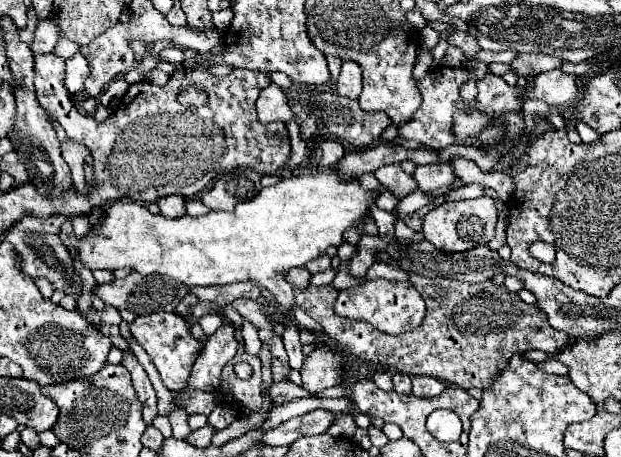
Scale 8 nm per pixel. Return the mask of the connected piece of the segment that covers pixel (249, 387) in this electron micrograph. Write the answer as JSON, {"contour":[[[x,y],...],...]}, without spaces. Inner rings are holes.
{"contour":[[[237,353],[225,367],[221,373],[221,385],[227,385],[227,391],[233,395],[231,407],[235,407],[241,413],[241,407],[255,413],[261,409],[263,405],[263,389],[261,389],[261,361],[257,355],[249,355],[249,353]],[[237,361],[247,361],[253,369],[253,375],[249,381],[243,381],[235,375],[233,365]]]}

